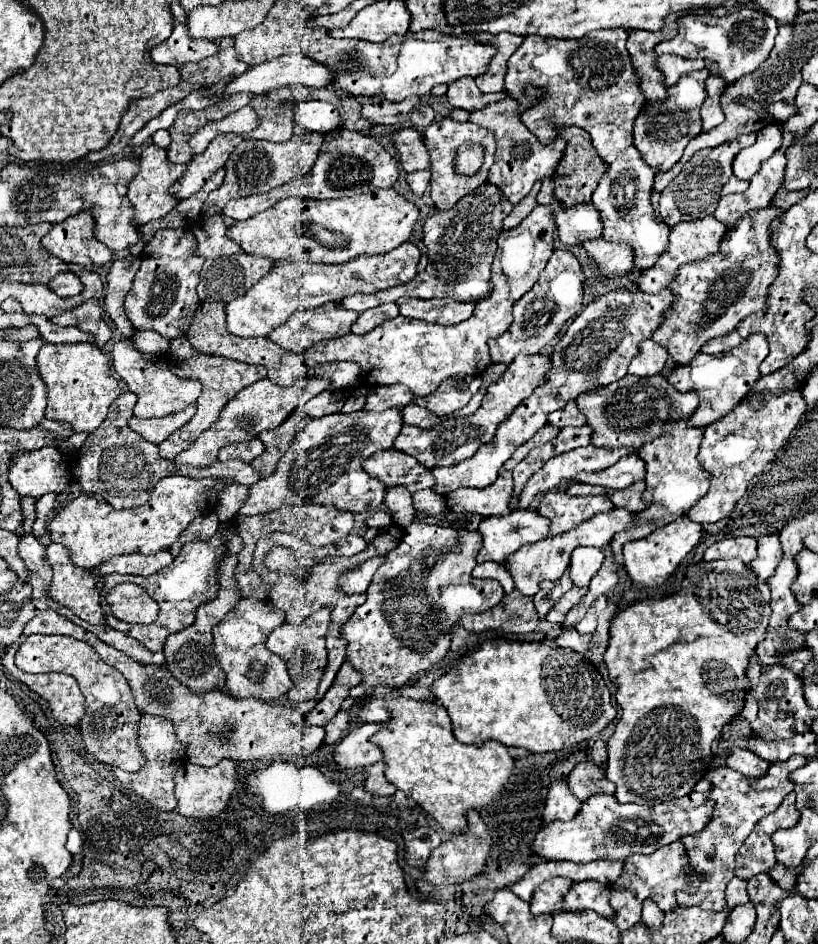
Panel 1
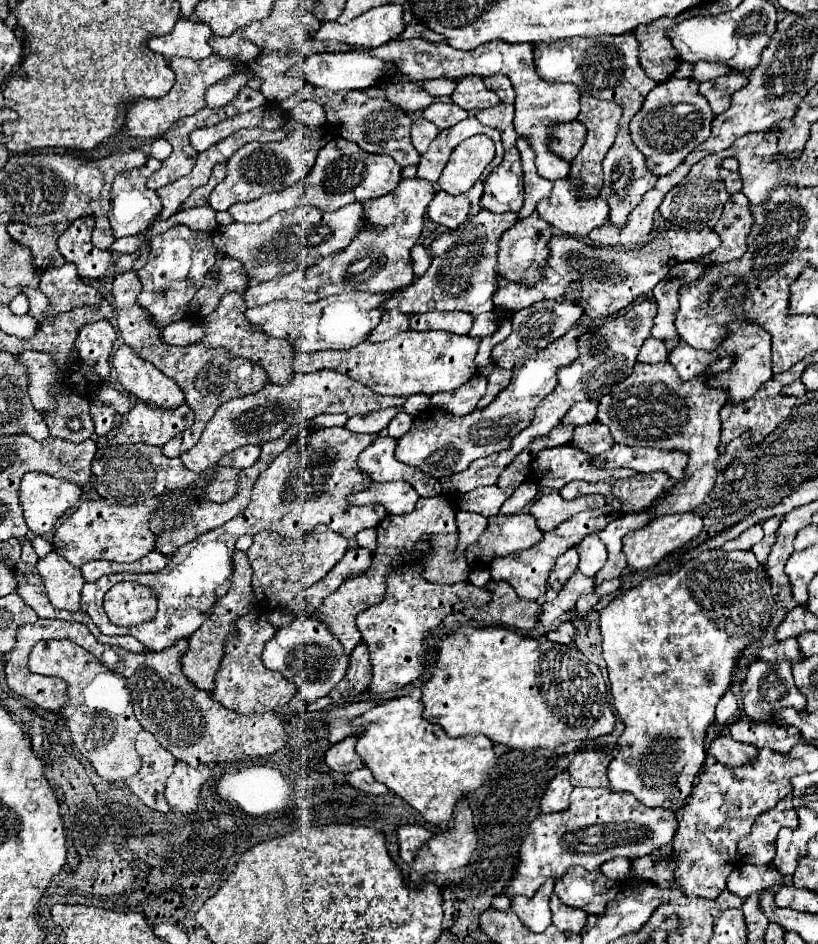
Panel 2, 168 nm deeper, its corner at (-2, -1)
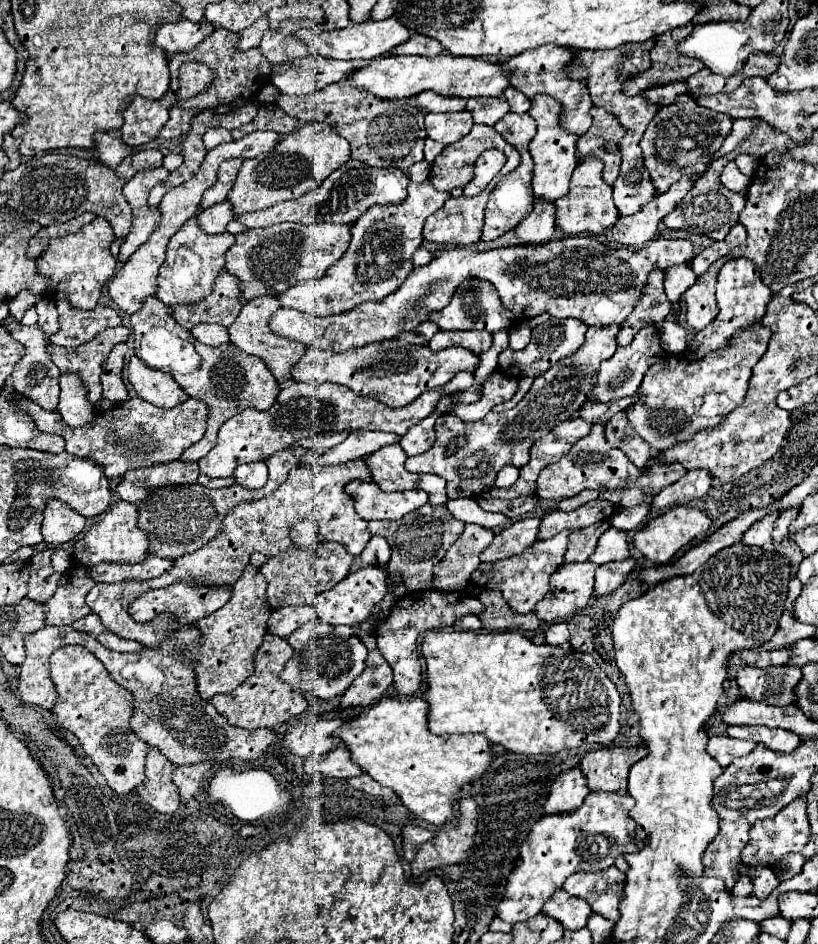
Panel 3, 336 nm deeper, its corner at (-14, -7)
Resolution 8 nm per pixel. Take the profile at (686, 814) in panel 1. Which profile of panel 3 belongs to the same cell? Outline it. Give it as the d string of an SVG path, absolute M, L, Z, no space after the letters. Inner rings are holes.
M589 792L583 804L567 814L543 816L533 824L527 840L519 846L519 858L523 860L515 866L507 878L505 896L499 902L495 914L497 918L515 924L525 922L527 918L541 912L541 906L555 890L559 890L567 876L575 872L595 872L609 868L625 848L633 848L635 842L635 822L629 818L629 810L633 808L633 798L629 794L621 796L617 792ZM605 836L613 846L609 846L605 856L599 856L597 846L587 846L589 838Z

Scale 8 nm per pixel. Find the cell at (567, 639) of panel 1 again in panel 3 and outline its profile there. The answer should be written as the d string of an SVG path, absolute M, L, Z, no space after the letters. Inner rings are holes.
M551 624L545 630L545 642L553 646L563 646L569 642L569 630L567 624Z

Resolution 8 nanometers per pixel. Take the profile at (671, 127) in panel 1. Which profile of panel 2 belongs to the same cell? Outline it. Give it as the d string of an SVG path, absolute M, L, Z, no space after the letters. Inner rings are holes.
M671 78L657 84L647 98L643 108L631 120L631 138L635 146L645 154L647 166L657 174L665 176L675 170L689 152L693 152L701 142L709 138L713 122L713 112L703 96L699 96L699 82L691 78Z

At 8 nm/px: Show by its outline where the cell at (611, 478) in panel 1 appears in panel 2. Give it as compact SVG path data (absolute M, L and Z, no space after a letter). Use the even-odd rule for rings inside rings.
M565 444L539 452L533 464L531 480L539 486L547 486L553 490L561 490L565 484L573 480L599 482L599 480L619 480L635 476L633 470L599 470L589 466L589 456L581 450Z

